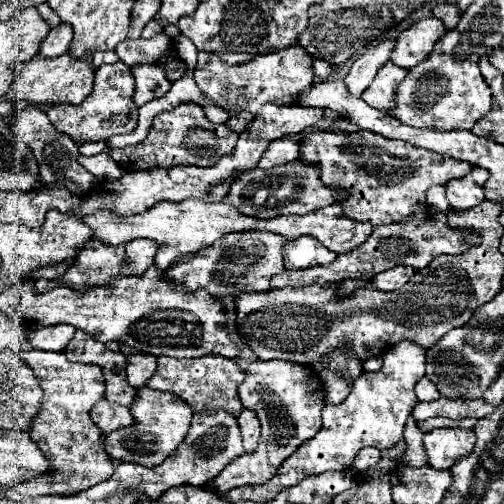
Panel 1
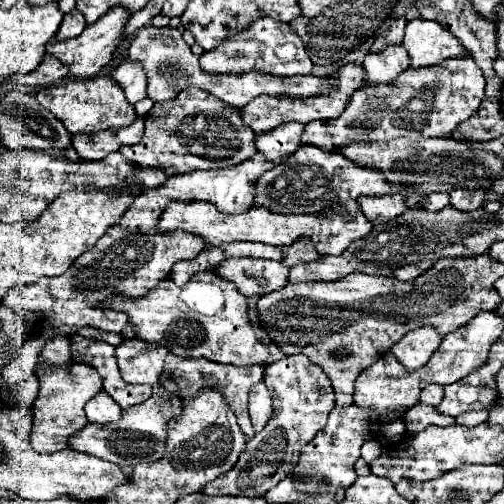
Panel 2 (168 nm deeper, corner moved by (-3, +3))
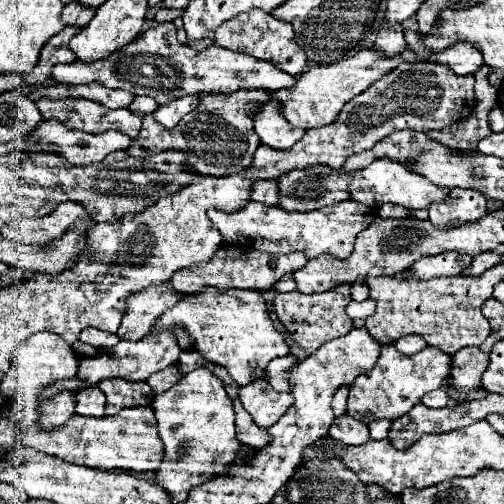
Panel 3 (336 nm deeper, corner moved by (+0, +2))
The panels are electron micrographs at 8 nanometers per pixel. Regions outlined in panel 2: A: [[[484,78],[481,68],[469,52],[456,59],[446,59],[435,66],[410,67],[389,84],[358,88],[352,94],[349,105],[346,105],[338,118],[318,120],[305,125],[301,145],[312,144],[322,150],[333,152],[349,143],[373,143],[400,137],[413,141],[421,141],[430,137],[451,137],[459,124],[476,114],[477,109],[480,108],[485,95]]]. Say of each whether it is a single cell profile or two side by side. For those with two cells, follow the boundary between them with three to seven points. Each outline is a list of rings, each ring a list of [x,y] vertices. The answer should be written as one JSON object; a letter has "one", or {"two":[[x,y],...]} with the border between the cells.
{"A":"one"}

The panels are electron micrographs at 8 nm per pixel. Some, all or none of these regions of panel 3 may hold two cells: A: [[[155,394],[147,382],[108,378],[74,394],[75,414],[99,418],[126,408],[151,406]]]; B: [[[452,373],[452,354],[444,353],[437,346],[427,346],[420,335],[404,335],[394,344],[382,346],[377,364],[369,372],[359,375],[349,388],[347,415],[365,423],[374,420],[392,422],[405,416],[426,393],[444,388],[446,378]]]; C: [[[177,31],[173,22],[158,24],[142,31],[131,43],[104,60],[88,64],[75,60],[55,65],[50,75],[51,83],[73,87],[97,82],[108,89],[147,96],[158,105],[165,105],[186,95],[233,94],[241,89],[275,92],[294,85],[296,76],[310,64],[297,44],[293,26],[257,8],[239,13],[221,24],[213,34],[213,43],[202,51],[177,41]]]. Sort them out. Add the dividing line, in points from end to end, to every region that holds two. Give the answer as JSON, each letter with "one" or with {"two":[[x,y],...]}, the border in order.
{"A":{"two":[[98,385],[105,396],[104,415]]},"B":{"two":[[394,344],[397,349],[408,355],[427,346]]},"C":{"two":[[213,43],[235,52],[243,52],[261,60],[269,61],[276,68],[295,76]]}}

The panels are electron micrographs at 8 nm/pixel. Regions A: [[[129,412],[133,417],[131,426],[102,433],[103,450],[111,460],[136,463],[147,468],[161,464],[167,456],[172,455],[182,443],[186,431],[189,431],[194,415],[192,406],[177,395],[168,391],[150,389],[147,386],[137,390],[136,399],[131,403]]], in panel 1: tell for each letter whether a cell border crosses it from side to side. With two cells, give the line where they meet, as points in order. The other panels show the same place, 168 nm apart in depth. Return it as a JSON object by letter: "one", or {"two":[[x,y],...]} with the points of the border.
{"A":"one"}

